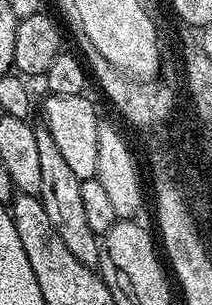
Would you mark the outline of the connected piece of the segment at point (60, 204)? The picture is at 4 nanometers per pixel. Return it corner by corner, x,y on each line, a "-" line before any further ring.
45,124
36,125
34,135
40,156
41,188
38,197
42,200
45,212
48,213
53,228
64,241
65,248
69,249
69,252
86,266
96,267
99,263
100,239
86,223
86,213
85,208
82,207
80,192
82,179
74,175
69,164
62,158
61,151
54,143
52,133

